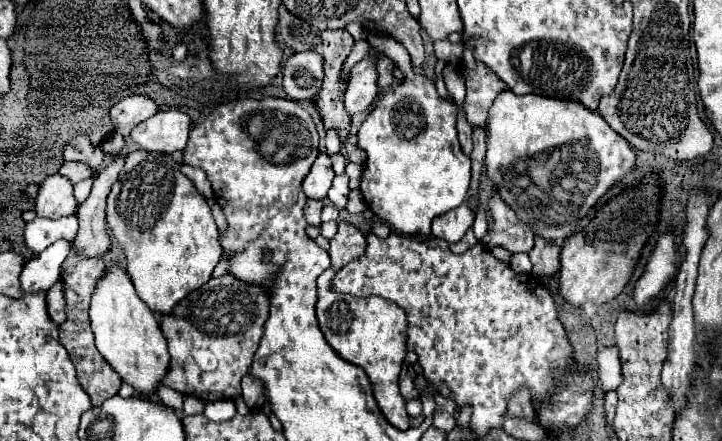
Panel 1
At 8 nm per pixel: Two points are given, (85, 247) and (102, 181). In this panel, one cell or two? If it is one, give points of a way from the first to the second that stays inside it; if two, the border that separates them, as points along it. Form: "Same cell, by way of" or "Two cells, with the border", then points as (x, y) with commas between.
Same cell, by way of (87, 224)

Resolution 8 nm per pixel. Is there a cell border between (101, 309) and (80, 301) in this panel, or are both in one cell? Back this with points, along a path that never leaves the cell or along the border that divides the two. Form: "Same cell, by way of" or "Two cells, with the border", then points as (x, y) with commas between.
Two cells, with the border (107, 268), (105, 276), (96, 285), (93, 300), (91, 300), (89, 316), (91, 328), (95, 335), (96, 347), (108, 364)

